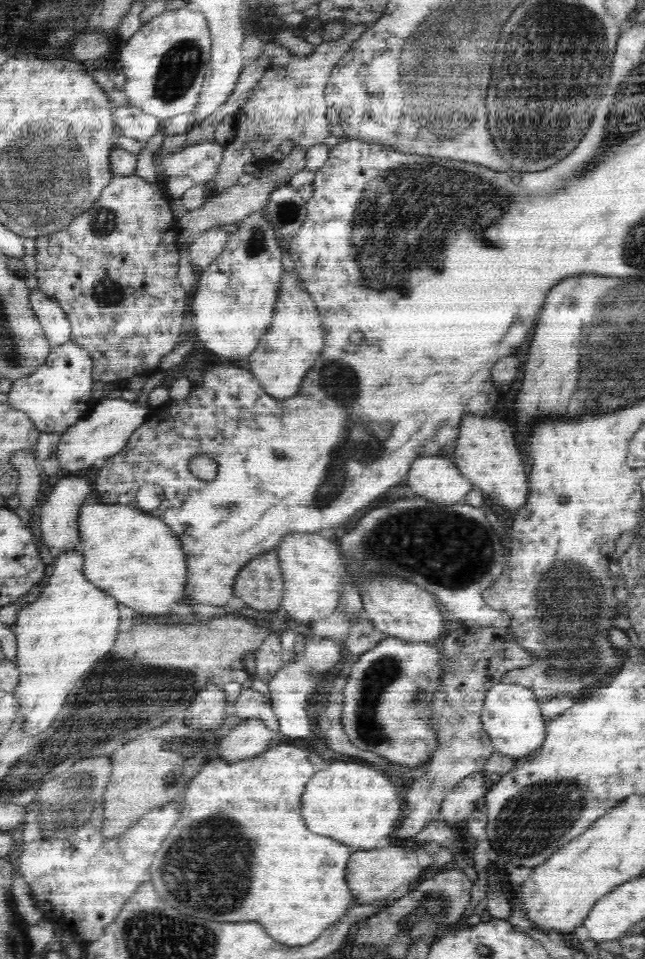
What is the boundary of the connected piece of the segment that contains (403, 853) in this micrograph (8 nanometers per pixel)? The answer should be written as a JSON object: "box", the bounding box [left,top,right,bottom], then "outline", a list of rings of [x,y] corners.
{"box":[346,843,424,904],"outline":[[[386,843],[378,850],[358,850],[352,854],[346,866],[346,884],[350,886],[350,892],[357,904],[370,903],[373,900],[386,899],[394,890],[398,890],[402,884],[416,885],[422,881],[420,875],[424,868],[418,865],[416,853],[401,843]]]}

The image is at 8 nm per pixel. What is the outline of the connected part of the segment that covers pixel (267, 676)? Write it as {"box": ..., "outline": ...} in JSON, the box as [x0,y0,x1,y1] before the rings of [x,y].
{"box":[254,631,283,682],"outline":[[[272,631],[264,638],[258,651],[254,653],[256,655],[256,676],[262,682],[270,682],[282,668],[283,648],[280,646],[280,640],[280,633]]]}

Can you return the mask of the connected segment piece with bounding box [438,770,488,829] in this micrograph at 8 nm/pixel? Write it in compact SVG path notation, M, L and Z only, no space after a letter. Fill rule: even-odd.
M478 770L458 782L443 798L438 819L453 829L464 824L472 811L476 809L480 797L487 793L487 775L488 773L483 770Z

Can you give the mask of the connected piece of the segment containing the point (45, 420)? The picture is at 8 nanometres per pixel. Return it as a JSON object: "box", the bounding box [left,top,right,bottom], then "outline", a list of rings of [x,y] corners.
{"box":[8,340,96,434],"outline":[[[68,340],[52,347],[42,366],[28,376],[12,381],[8,400],[14,408],[24,411],[41,433],[62,434],[70,425],[88,416],[96,401],[92,398],[93,362],[89,353]]]}

